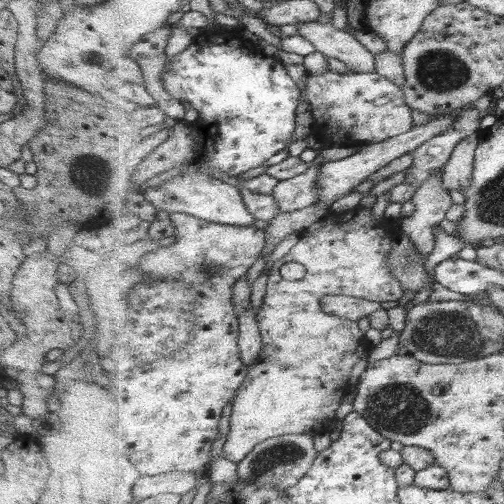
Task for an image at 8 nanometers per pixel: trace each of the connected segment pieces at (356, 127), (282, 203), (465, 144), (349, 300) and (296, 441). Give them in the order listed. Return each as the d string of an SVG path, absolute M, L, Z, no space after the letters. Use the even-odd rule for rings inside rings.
M327 71L307 77L306 91L300 101L309 106L308 112L315 120L314 132L330 146L353 147L386 142L414 129L412 108L406 103L402 88L381 74Z
M320 165L310 166L307 172L291 178L282 180L274 188L273 196L276 198L277 206L281 213L293 210L303 210L318 201L318 190L316 180L320 173Z
M482 132L470 134L455 148L451 160L443 170L443 184L447 190L462 192L472 181L477 146L481 143Z
M329 295L321 299L322 309L327 314L353 322L357 322L365 316L368 317L372 312L379 310L380 303L379 301L368 301L364 298L345 295Z
M312 434L302 435L283 435L273 437L255 447L255 450L239 462L239 478L253 480L259 486L265 484L275 484L287 490L289 487L296 486L301 479L311 470L313 463L318 457L318 450L315 450Z

